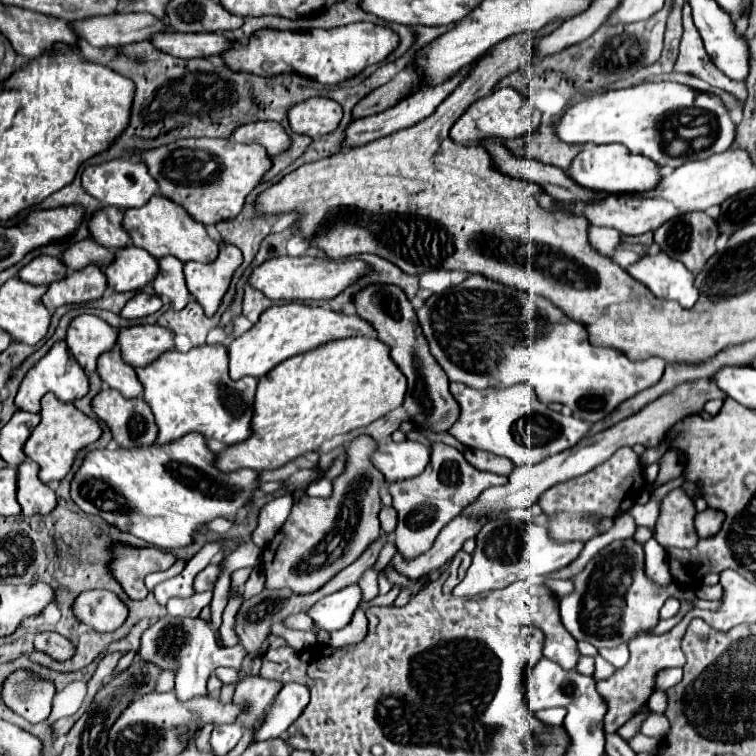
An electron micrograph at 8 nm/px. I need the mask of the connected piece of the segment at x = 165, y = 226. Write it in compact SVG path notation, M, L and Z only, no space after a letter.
M157 194L153 196L145 206L141 208L133 208L133 210L125 210L125 230L129 230L131 242L143 250L147 250L149 254L153 254L155 258L163 258L163 256L175 256L181 262L213 262L219 254L219 240L213 240L205 226L201 222L197 222L195 218L191 218L191 214L171 202L169 198Z

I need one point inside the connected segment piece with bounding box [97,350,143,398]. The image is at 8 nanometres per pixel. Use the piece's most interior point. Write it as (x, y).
(115, 372)

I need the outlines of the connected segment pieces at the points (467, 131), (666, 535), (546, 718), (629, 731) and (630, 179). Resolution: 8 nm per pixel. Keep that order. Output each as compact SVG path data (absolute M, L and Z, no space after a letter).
M501 88L497 92L491 92L481 102L473 104L453 126L451 138L457 144L477 144L481 140L497 138L519 138L519 136L533 136L541 124L541 112L531 106L515 88Z
M683 488L671 490L661 504L661 514L657 522L655 540L667 548L693 548L699 542L697 530L695 530L695 502L685 494Z
M549 708L549 710L539 710L539 712L537 712L537 718L539 718L541 722L553 724L553 726L563 724L563 716L565 716L565 710L561 710L561 708Z
M645 710L645 712L633 716L625 726L621 726L621 728L617 730L617 734L619 734L625 742L629 742L629 740L639 732L639 728L641 728L641 724L643 724L643 720L645 720L647 716L649 716L649 710Z
M587 144L581 154L573 160L571 170L567 172L577 184L589 188L589 190L605 190L613 194L637 194L637 192L649 192L655 190L661 182L661 174L657 170L657 164L645 156L631 154L627 146L623 144Z

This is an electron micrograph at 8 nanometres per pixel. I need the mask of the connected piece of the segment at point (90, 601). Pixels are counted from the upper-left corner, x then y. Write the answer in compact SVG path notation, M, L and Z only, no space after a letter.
M87 590L79 594L73 610L83 624L93 626L97 632L113 632L127 620L127 606L109 590Z

